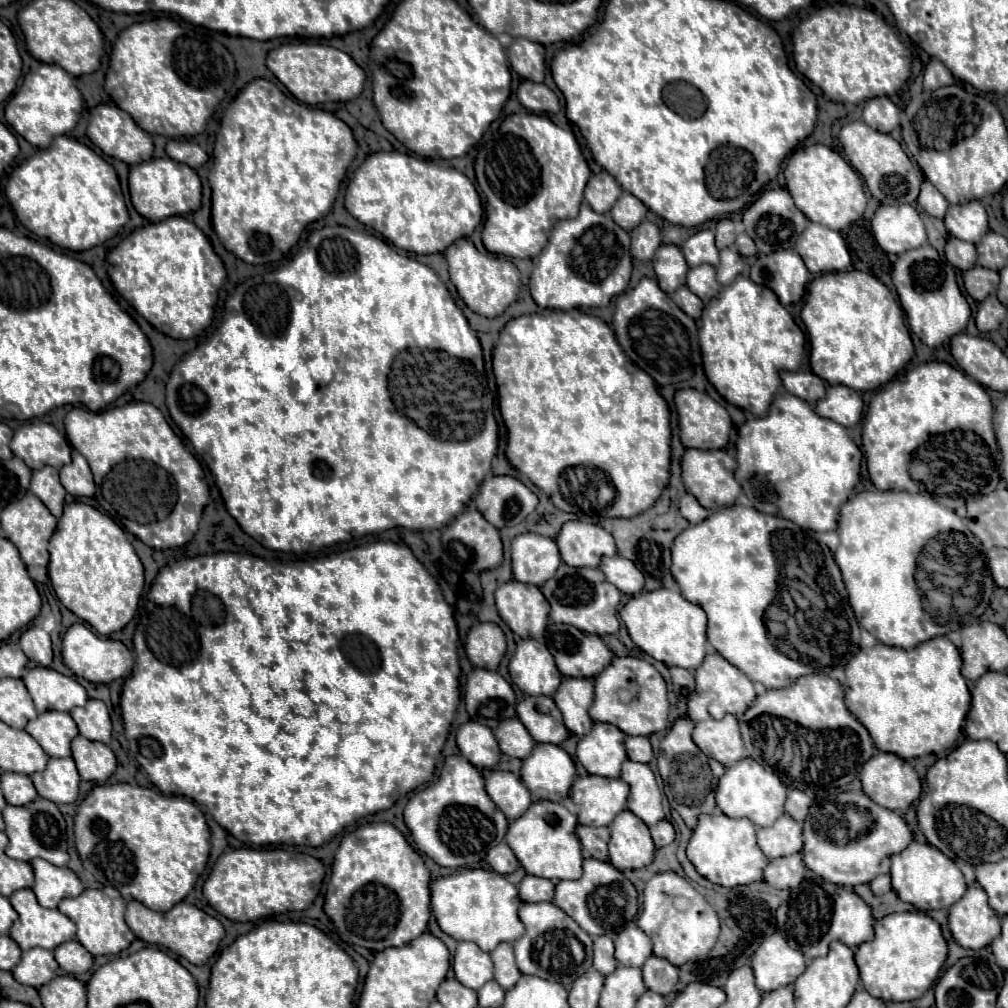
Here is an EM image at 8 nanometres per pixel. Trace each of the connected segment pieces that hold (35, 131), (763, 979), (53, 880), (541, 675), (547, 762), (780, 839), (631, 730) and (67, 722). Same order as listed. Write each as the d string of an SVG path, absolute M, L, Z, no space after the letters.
M39 63L31 67L31 71L23 79L23 85L9 99L5 107L5 119L25 141L39 149L47 149L53 137L67 135L77 125L81 107L83 99L79 89L75 87L73 75L65 73L65 69L61 69L59 65Z
M773 933L753 953L751 969L755 973L757 989L769 993L791 985L805 971L805 959L787 945L781 933Z
M33 859L31 867L35 873L33 893L41 907L55 909L61 899L77 897L85 889L79 877L67 867L55 867L45 859Z
M523 639L517 643L517 651L509 661L509 675L511 681L525 693L525 695L553 695L561 683L561 673L557 673L557 665L553 655L549 653L547 645L535 639Z
M535 745L533 753L523 759L521 779L535 799L561 801L575 779L575 763L559 745Z
M781 815L775 825L757 829L757 845L767 859L799 853L803 849L801 825L789 815Z
M615 657L611 665L593 679L595 701L589 707L593 721L611 723L619 727L625 735L643 735L663 731L669 721L669 701L663 677L653 665L637 657Z
M49 711L29 721L25 731L41 745L49 757L69 757L71 741L79 735L75 721L69 713Z

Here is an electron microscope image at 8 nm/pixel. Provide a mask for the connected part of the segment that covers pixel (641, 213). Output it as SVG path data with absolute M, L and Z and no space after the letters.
M623 193L611 209L613 221L621 225L621 229L625 231L635 229L645 215L647 215L647 207L641 201L637 201L637 197L633 197L631 193Z

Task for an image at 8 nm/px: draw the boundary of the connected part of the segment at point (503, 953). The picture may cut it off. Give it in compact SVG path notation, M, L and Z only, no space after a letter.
M501 943L497 949L491 951L491 959L495 965L495 981L501 985L501 989L511 989L519 977L521 971L515 965L515 955L513 955L513 945L511 943Z

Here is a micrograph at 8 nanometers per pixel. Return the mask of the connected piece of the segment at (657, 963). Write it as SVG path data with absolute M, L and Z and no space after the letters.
M651 955L643 965L643 981L647 989L659 995L669 995L677 985L677 967L661 957Z

